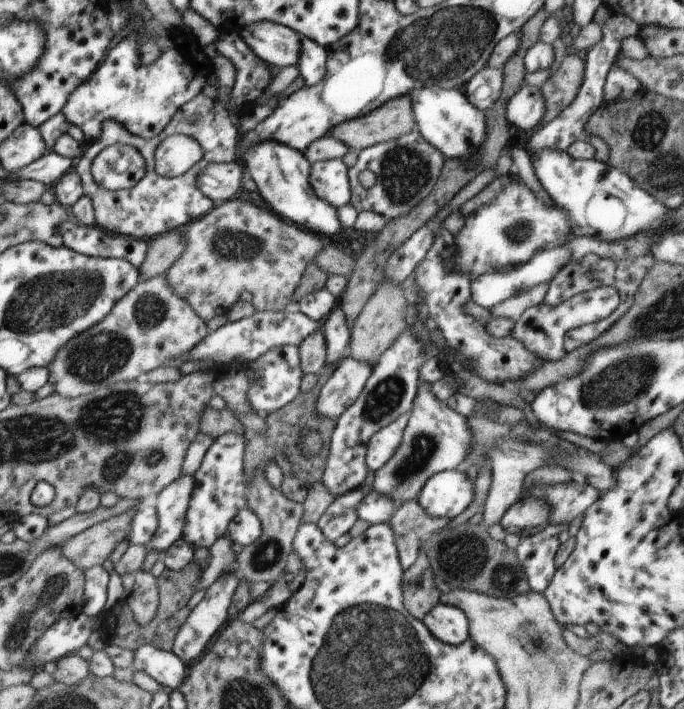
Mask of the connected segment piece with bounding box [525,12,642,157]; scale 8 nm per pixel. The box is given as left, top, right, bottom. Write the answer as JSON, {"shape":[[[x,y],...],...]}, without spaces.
{"shape":[[[616,12],[604,22],[604,26],[601,27],[601,41],[588,49],[588,53],[584,55],[584,79],[578,95],[557,118],[554,118],[549,124],[542,125],[535,130],[534,135],[528,140],[528,144],[525,148],[530,157],[544,148],[556,148],[560,151],[567,151],[570,144],[573,144],[575,141],[583,139],[586,136],[584,126],[589,120],[589,117],[598,110],[598,108],[601,108],[601,105],[604,103],[603,89],[605,86],[605,79],[607,73],[610,71],[610,66],[615,62],[616,56],[620,54],[621,43],[627,37],[638,37],[641,34],[641,28],[640,25],[630,17],[626,16],[626,14],[622,15],[621,13]]]}

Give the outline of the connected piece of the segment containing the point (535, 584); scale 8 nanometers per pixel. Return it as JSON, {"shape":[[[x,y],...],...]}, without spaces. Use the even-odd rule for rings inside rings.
{"shape":[[[548,525],[522,539],[514,551],[525,571],[528,585],[536,593],[543,594],[557,572],[555,559],[561,545],[558,538],[564,528]]]}

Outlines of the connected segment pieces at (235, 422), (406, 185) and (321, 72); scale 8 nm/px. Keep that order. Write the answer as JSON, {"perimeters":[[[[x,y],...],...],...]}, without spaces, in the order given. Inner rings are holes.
{"perimeters":[[[[210,406],[205,409],[205,413],[201,417],[200,432],[211,437],[212,440],[227,433],[244,433],[245,437],[249,433],[245,431],[245,427],[241,424],[239,418],[229,409],[224,408],[217,411]]],[[[417,128],[398,139],[363,149],[359,152],[357,161],[349,168],[351,204],[359,214],[373,211],[384,216],[388,222],[396,221],[403,215],[408,215],[434,191],[444,162],[445,157],[422,137]],[[366,171],[377,174],[376,184],[368,189],[362,187],[358,178],[359,174]]],[[[301,36],[301,54],[299,55],[299,70],[300,76],[305,81],[305,87],[314,87],[323,80],[326,76],[326,62],[327,62],[327,50],[326,48],[319,46],[312,40]]]]}

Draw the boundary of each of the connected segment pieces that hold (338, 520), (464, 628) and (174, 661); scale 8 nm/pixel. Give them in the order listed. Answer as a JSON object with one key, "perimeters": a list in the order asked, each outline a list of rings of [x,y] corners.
{"perimeters":[[[[369,488],[364,491],[355,489],[336,497],[326,508],[326,511],[318,520],[317,526],[329,542],[334,543],[338,537],[350,531],[358,519],[358,504],[370,491]]],[[[439,603],[426,614],[423,624],[446,645],[460,645],[469,639],[469,621],[461,609]]],[[[150,644],[141,645],[134,651],[132,668],[173,689],[179,689],[188,674],[188,666],[172,651],[164,651]]]]}

